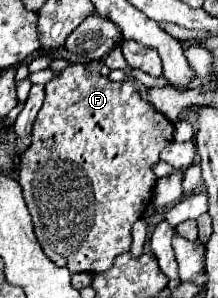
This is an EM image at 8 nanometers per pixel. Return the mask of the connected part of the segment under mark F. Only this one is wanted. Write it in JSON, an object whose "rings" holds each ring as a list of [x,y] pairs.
{"rings":[[[68,64],[62,72],[58,72],[44,86],[44,104],[34,120],[32,144],[28,146],[28,150],[20,158],[20,174],[18,174],[18,182],[20,182],[22,192],[24,192],[24,200],[26,200],[26,206],[30,210],[32,222],[34,222],[34,234],[36,234],[44,254],[52,262],[56,262],[58,266],[66,266],[72,274],[76,274],[76,272],[98,274],[98,272],[106,272],[108,268],[112,268],[112,260],[116,260],[116,256],[130,250],[132,224],[144,216],[144,212],[152,200],[154,184],[158,180],[152,166],[156,166],[160,162],[162,148],[166,148],[172,140],[174,140],[174,124],[166,116],[160,116],[160,112],[156,112],[156,108],[152,108],[152,104],[148,104],[148,100],[142,98],[142,94],[138,92],[138,88],[130,80],[112,82],[110,78],[90,70],[86,64]]]}

